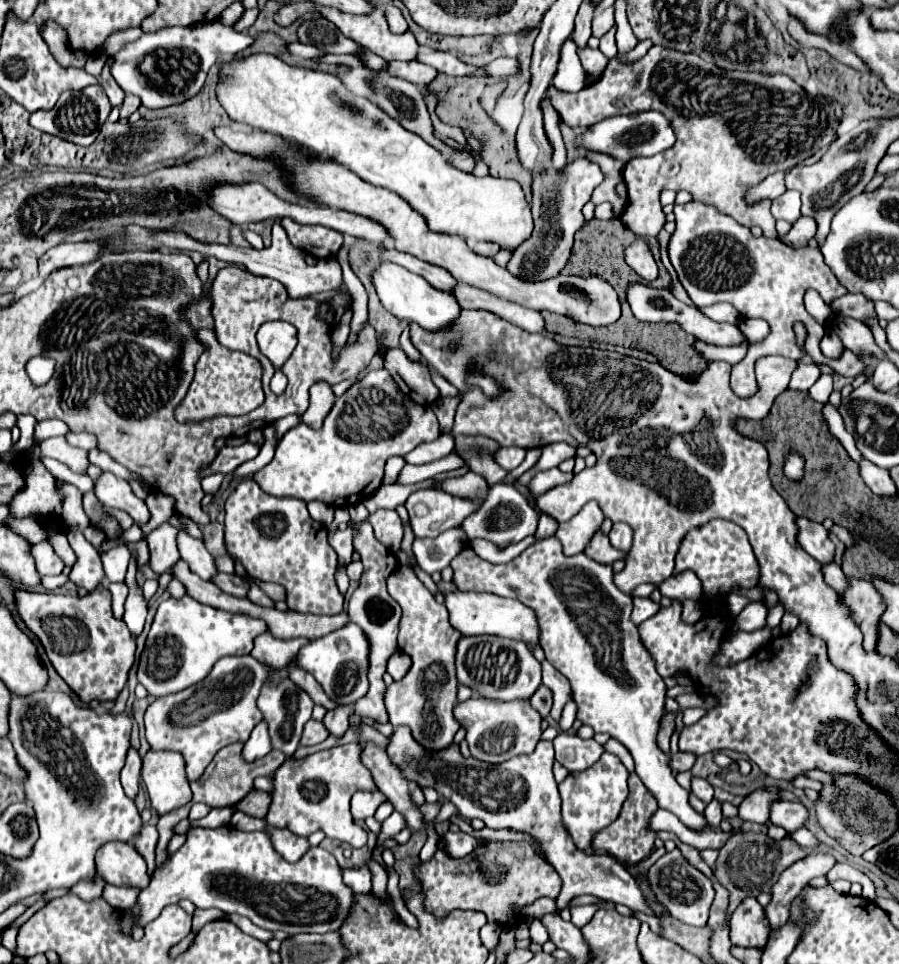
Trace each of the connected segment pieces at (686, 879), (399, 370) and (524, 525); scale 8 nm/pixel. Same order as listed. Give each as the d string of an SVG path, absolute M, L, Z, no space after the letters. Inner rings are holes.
M678 849L664 853L652 865L652 869L648 873L648 881L650 881L652 893L656 895L656 899L666 907L666 911L672 917L684 921L686 925L694 925L694 927L704 927L708 923L708 909L714 899L712 881L708 877L704 877L704 873L700 873L698 869L688 865L688 861L682 857L682 853Z
M390 349L384 355L384 367L392 373L394 381L418 405L432 405L440 397L438 387L430 379L430 371L422 363L410 361L402 349Z
M510 471L506 479L502 479L500 483L488 489L486 499L480 503L480 509L476 509L476 513L472 513L472 517L468 517L468 521L464 521L462 525L462 529L468 533L468 539L486 539L494 543L496 547L504 549L512 543L522 541L528 535L534 535L536 525L538 525L538 515L530 509L526 497L512 485L516 477L518 475Z

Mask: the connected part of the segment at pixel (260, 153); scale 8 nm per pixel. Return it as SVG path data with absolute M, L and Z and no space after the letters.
M214 127L214 135L232 151L250 155L256 159L272 159L280 171L284 173L284 183L300 197L306 197L308 201L322 205L322 207L332 207L332 209L344 209L350 213L358 213L364 217L370 217L374 221L380 221L390 235L394 237L394 247L398 251L410 253L422 261L428 261L432 265L440 265L446 269L458 283L468 283L476 289L488 291L500 299L518 303L522 307L534 309L534 311L552 311L566 315L578 323L592 325L592 327L602 327L602 325L612 325L620 319L620 301L612 285L600 277L588 275L588 277L566 277L558 275L546 281L522 281L514 277L506 267L500 267L494 263L494 259L484 257L474 253L464 239L456 235L446 235L446 233L436 233L428 229L426 219L416 213L400 195L394 191L388 191L384 187L376 187L360 179L356 173L350 169L328 161L320 159L318 155L302 149L294 141L288 141L280 135L272 133L262 133L262 131L242 131L234 127Z

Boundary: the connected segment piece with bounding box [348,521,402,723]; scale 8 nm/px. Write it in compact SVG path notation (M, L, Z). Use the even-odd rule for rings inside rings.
M350 521L350 527L354 531L354 551L362 557L364 563L364 573L360 579L358 589L352 593L350 603L348 603L348 615L350 621L360 625L370 641L370 689L368 695L362 697L360 701L356 701L356 715L362 717L372 717L378 723L388 723L388 711L384 709L384 689L386 683L382 681L382 675L386 673L386 663L390 659L392 653L398 651L398 623L400 623L400 605L396 601L392 601L392 597L386 591L386 579L388 575L394 571L394 567L390 567L390 551L374 537L374 529L368 521Z

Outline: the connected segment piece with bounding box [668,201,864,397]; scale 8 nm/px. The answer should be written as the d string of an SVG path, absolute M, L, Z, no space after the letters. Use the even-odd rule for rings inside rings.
M692 201L686 205L674 205L676 215L676 231L670 239L668 253L670 261L678 273L680 283L688 291L690 299L696 307L714 305L720 301L732 303L742 317L762 317L770 325L770 333L760 343L750 343L746 357L732 365L730 387L740 397L750 397L758 390L755 379L754 364L762 355L784 355L794 361L810 355L818 365L830 365L836 373L844 377L856 377L864 371L860 359L844 349L838 359L824 357L820 351L820 339L824 337L824 325L818 323L804 307L806 289L816 289L820 297L830 305L834 299L846 295L846 289L838 283L834 273L822 259L822 251L818 247L800 247L792 249L784 245L780 239L754 237L750 229L732 221L732 217L722 215L716 207ZM794 323L804 323L806 339L804 345L798 345Z

